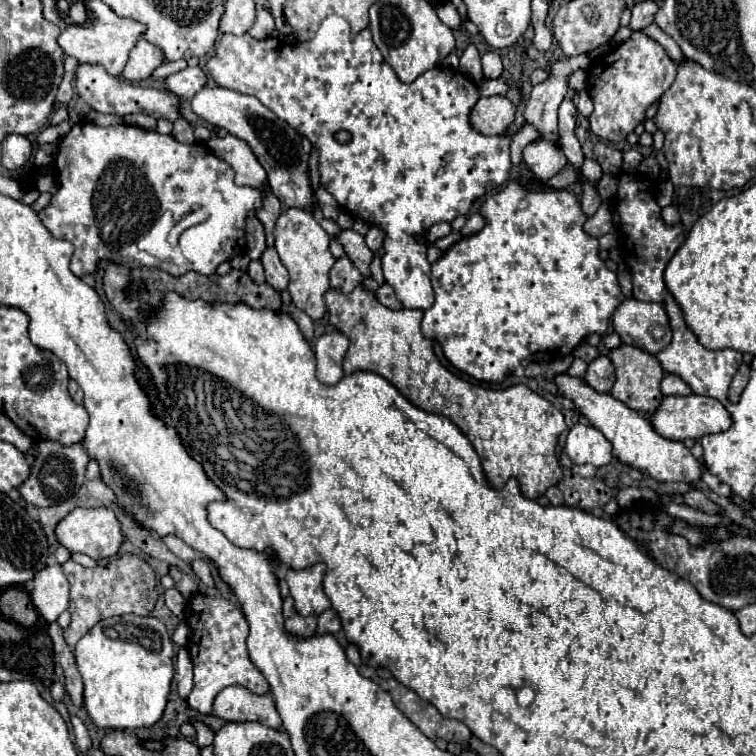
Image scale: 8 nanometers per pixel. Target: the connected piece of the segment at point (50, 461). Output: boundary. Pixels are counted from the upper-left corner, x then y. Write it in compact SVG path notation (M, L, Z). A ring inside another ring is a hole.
M38 441L38 445L40 445L40 457L36 457L36 461L32 463L32 473L28 481L18 487L18 491L26 503L32 503L36 507L52 507L70 499L76 493L76 485L78 489L84 485L86 481L84 469L88 463L88 453L80 443L64 447L56 441Z

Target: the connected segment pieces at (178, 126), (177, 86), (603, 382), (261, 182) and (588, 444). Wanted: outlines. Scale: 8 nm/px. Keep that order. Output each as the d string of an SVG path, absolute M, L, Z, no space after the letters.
M180 117L180 119L173 124L172 135L178 141L186 144L194 144L196 142L193 127L184 117Z
M186 67L164 79L166 89L182 99L192 99L206 83L208 83L208 77L200 67Z
M600 355L592 363L588 363L588 371L584 375L584 381L592 389L596 389L598 393L608 393L616 381L614 365L610 363L610 359L606 355Z
M226 135L224 139L220 139L220 137L210 139L208 147L212 149L212 153L216 157L220 157L232 165L232 169L236 173L236 185L256 187L260 191L266 187L266 179L268 179L266 171L256 161L252 149L248 149L248 145L244 145L244 141L232 137L232 135Z
M576 423L570 429L566 439L566 455L574 465L590 463L594 467L604 467L614 459L608 439L588 423Z

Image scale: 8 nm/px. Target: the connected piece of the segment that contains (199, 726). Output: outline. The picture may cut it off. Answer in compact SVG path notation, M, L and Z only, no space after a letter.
M190 717L190 720L196 729L198 747L200 747L200 749L208 747L208 745L214 741L214 733L212 733L212 731L210 731L210 729L208 729L204 723L200 723L200 720L196 719L196 717Z

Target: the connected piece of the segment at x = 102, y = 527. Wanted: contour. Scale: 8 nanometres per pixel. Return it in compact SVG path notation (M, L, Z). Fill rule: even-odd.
M76 507L72 513L68 513L56 527L56 537L58 541L70 551L70 553L84 553L92 559L106 559L118 553L120 545L124 543L122 535L122 525L116 517L116 513L108 507L98 507L98 509L84 509Z

